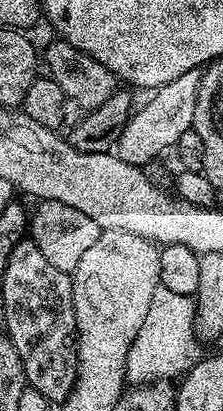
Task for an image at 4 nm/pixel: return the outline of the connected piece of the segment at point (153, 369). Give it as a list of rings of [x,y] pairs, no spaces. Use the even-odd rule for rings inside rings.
[[[159,285],[156,292],[152,292],[148,316],[144,316],[144,324],[140,324],[140,332],[136,332],[132,348],[128,348],[127,383],[174,380],[196,365],[199,358],[203,357],[204,346],[194,330],[195,317],[196,302],[193,297],[180,296],[179,293]]]

